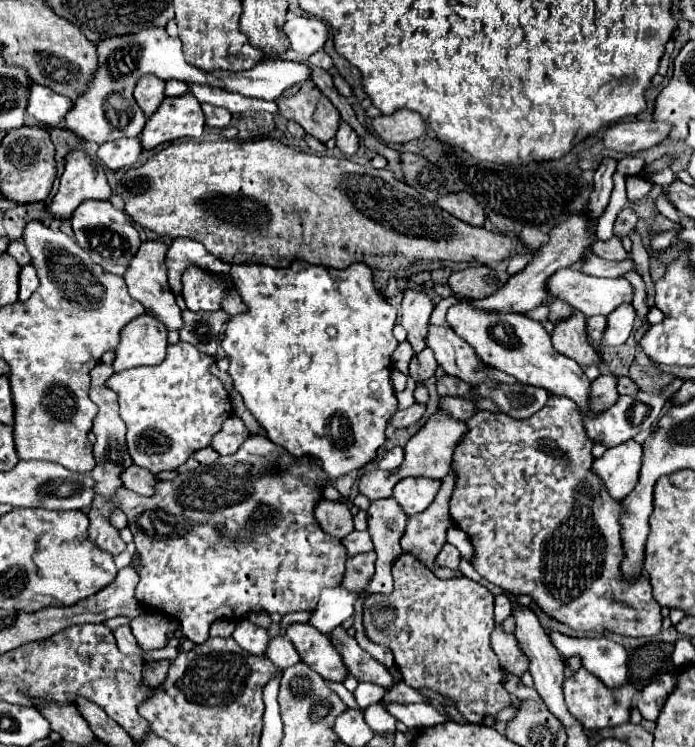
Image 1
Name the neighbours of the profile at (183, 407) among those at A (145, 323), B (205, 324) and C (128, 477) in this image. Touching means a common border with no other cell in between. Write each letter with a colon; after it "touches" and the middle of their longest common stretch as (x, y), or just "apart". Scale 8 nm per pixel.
A: touches (144, 365)
B: touches (192, 344)
C: touches (143, 467)

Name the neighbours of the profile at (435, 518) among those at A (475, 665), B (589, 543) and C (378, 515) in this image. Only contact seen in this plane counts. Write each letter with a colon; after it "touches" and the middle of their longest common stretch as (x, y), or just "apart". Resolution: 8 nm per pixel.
A: touches (419, 559)
B: touches (451, 494)
C: touches (402, 536)

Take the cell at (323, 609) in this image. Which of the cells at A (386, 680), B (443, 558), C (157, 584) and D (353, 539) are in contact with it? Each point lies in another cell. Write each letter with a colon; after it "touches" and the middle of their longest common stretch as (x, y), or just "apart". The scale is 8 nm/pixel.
A: touches (333, 628)
B: apart
C: touches (321, 592)
D: apart

